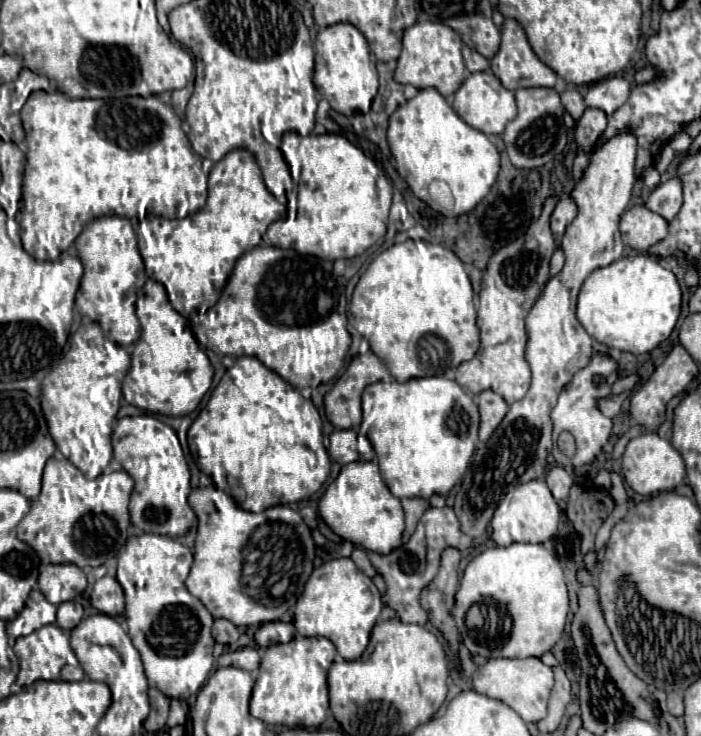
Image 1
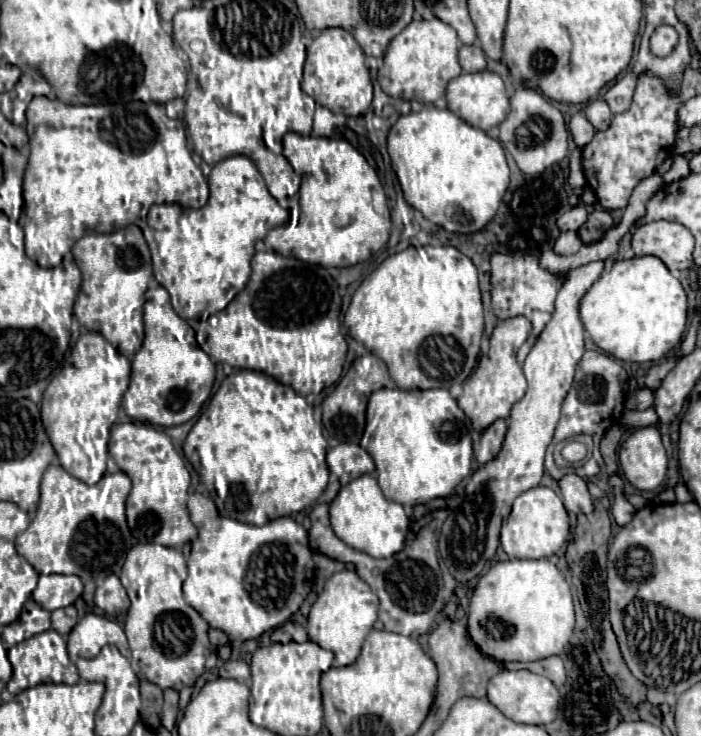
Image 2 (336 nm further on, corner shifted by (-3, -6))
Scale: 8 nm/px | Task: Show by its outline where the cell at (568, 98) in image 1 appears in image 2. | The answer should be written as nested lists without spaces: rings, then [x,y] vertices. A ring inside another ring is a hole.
[[[584,113],[572,115],[572,119],[570,119],[570,123],[568,123],[568,129],[570,129],[572,139],[574,139],[574,143],[576,143],[578,147],[588,145],[588,143],[592,141],[594,133],[596,133],[596,129],[592,127],[592,123],[586,119]]]

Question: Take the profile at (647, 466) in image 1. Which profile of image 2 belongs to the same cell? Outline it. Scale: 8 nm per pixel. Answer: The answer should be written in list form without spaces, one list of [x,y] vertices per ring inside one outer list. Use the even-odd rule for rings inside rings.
[[[644,427],[628,435],[618,453],[624,477],[640,491],[660,487],[668,471],[668,455],[656,427]]]

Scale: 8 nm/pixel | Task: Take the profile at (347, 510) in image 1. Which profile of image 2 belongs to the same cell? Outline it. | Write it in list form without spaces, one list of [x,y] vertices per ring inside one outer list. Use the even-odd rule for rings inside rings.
[[[362,475],[354,479],[352,483],[344,485],[336,499],[330,503],[330,523],[336,535],[356,551],[368,553],[372,557],[384,559],[392,557],[404,547],[404,537],[410,525],[410,519],[406,517],[400,503],[388,501],[382,495],[382,489],[378,481],[370,475]]]

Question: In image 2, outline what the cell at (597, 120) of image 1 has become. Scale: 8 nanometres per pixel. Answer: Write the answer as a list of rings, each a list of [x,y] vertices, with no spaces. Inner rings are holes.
[[[596,99],[596,101],[590,101],[590,103],[588,103],[588,107],[586,107],[586,117],[588,117],[588,121],[594,125],[594,129],[604,131],[604,129],[608,129],[608,123],[612,121],[612,111],[610,111],[610,107],[606,105],[604,99]]]

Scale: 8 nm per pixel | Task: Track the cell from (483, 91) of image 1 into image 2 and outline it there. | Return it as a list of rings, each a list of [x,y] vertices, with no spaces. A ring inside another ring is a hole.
[[[492,71],[462,73],[460,77],[452,79],[446,89],[446,101],[448,101],[448,109],[454,115],[458,115],[468,125],[482,129],[482,131],[488,131],[488,129],[500,125],[504,121],[504,115],[508,115],[508,107],[510,107],[510,99],[506,95],[504,81],[500,79],[500,75],[496,75]]]

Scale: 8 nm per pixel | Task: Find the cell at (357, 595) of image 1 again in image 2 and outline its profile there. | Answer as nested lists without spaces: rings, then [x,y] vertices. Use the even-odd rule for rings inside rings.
[[[340,571],[326,581],[324,591],[314,601],[308,615],[306,631],[310,641],[332,651],[336,655],[334,665],[342,667],[358,659],[362,643],[374,627],[376,613],[378,613],[378,597],[370,591],[370,587],[354,571]]]

